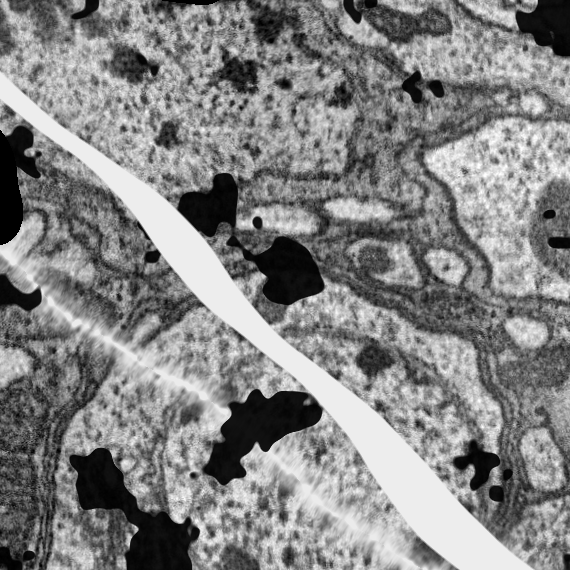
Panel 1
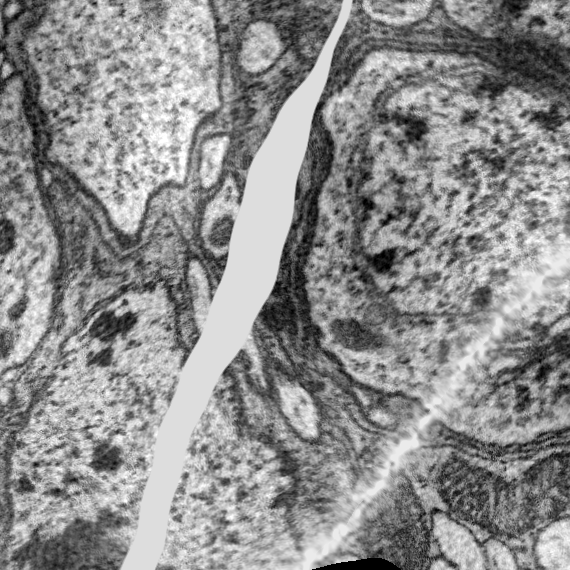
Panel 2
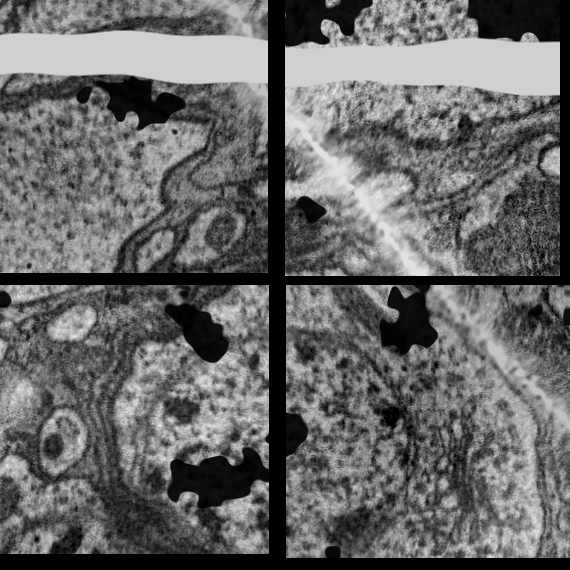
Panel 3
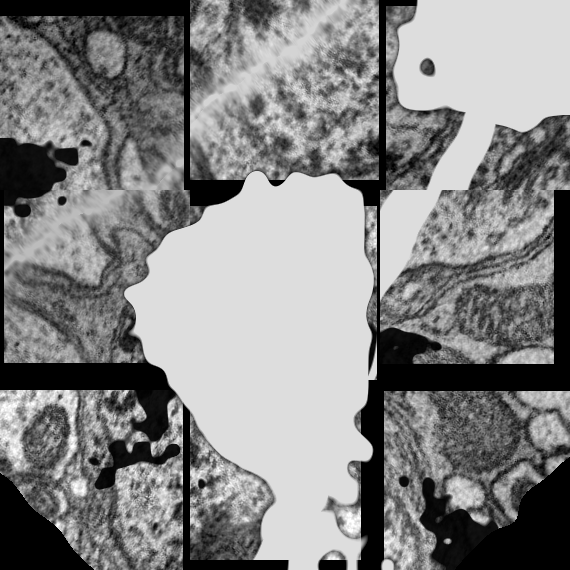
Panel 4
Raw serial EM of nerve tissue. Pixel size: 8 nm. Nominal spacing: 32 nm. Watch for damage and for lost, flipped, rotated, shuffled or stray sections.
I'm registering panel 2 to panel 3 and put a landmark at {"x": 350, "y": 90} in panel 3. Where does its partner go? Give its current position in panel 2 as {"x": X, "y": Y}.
{"x": 161, "y": 390}

